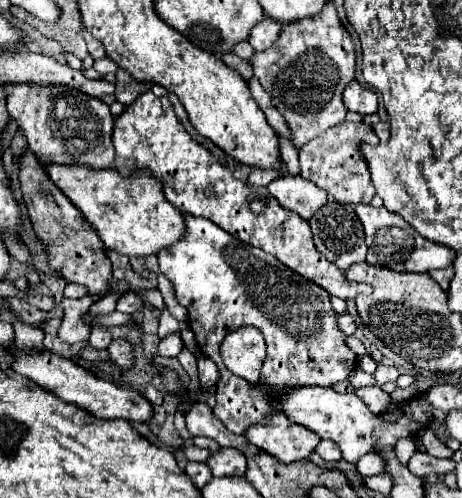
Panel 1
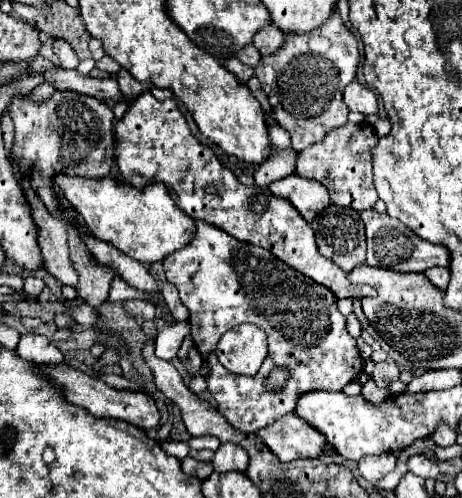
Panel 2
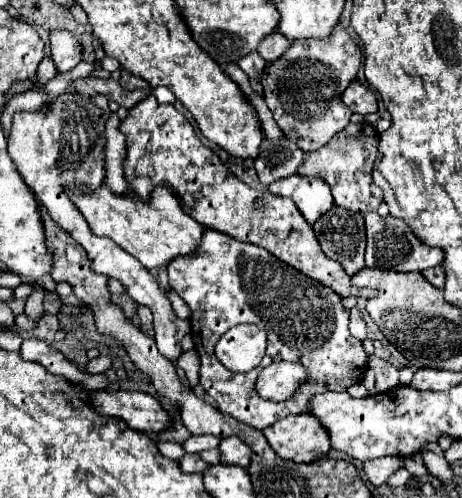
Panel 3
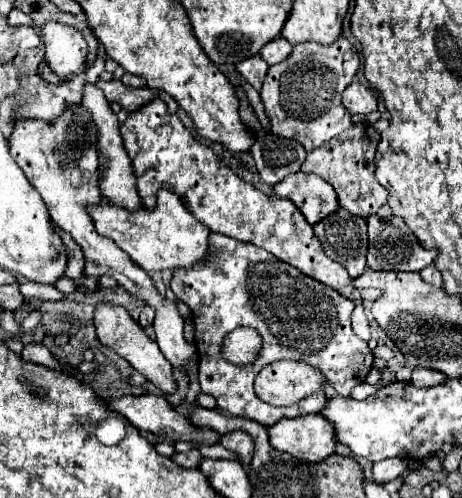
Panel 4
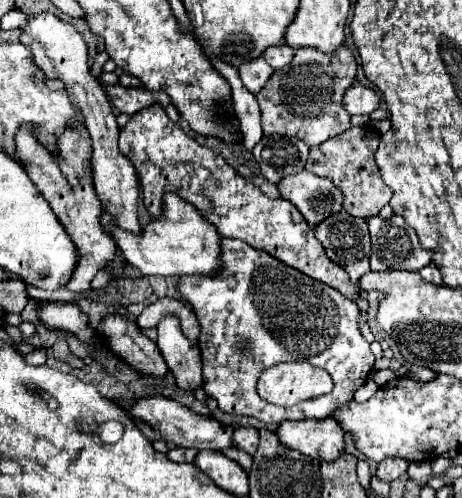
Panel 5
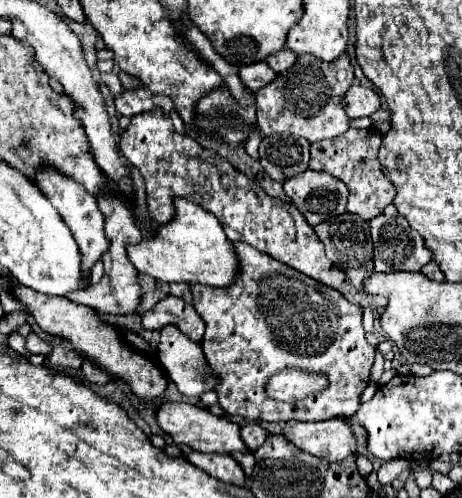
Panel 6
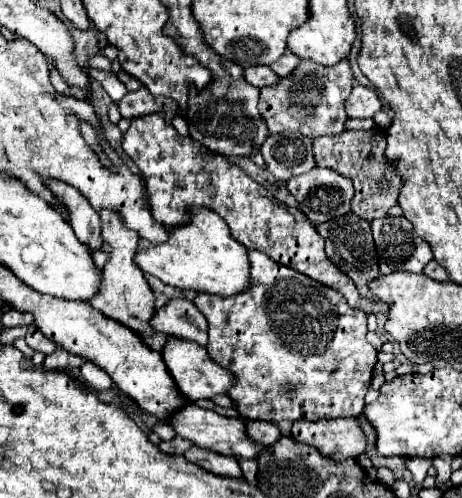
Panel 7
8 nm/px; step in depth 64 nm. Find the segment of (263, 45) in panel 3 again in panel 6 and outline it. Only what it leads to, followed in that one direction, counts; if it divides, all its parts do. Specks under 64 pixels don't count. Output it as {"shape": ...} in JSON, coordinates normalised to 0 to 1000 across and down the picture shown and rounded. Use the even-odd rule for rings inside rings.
{"shape":[[[615,96],[615,100],[580,112],[576,124],[580,124],[580,133],[584,133],[597,149],[606,149],[606,145],[619,145],[619,141],[641,124],[641,116],[645,116],[645,112],[641,112],[632,100]]]}

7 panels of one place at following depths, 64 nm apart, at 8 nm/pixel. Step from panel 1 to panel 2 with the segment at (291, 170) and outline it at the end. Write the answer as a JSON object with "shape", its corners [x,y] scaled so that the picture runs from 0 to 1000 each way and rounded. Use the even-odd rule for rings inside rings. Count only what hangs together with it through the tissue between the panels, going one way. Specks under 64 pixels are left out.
{"shape":[[[571,225],[576,229],[576,253],[580,253],[580,269],[584,269],[584,281],[589,281],[589,289],[597,293],[597,297],[623,297],[628,293],[628,269],[615,261],[615,257],[606,257],[606,249],[597,245],[597,241],[589,241],[584,233],[580,233],[580,225]]]}

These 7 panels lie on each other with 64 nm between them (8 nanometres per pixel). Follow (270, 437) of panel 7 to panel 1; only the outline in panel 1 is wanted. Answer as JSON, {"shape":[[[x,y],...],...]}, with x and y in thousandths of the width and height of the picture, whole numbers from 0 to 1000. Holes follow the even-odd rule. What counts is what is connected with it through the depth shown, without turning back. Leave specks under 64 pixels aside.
{"shape":[[[476,900],[446,928],[468,960],[481,956],[528,956],[532,948],[532,916],[511,908],[511,900]]]}

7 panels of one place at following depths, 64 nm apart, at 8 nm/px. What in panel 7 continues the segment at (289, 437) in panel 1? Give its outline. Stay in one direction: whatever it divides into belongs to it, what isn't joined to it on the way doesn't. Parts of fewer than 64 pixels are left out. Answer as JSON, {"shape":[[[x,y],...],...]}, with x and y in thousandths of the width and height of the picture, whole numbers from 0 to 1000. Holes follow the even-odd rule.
{"shape":[[[645,843],[632,855],[632,880],[688,900],[701,916],[723,924],[775,920],[792,908],[792,871],[779,859],[779,843]]]}

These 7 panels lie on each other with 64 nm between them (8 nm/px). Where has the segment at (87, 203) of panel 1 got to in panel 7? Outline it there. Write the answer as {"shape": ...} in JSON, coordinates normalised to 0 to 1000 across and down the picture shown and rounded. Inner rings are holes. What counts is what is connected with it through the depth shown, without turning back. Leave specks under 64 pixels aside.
{"shape":[[[424,418],[416,426],[416,446],[368,462],[359,490],[294,506],[290,518],[312,546],[346,558],[355,570],[390,582],[420,582],[424,590],[446,586],[472,594],[511,594],[537,582],[541,570],[537,498],[515,482],[502,482],[494,450],[485,450],[485,442],[476,442],[476,434],[450,418]]]}

